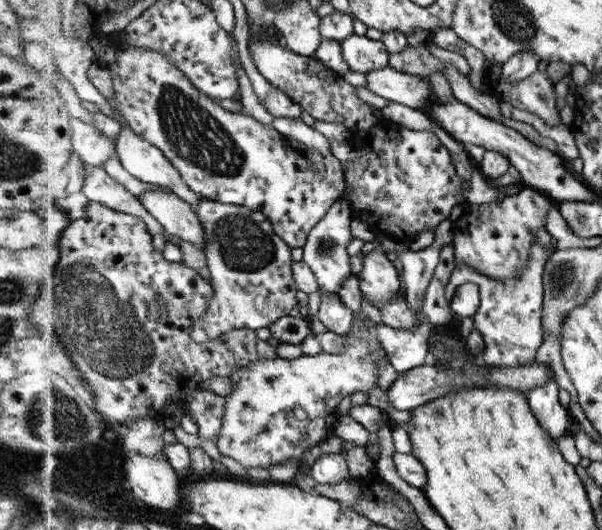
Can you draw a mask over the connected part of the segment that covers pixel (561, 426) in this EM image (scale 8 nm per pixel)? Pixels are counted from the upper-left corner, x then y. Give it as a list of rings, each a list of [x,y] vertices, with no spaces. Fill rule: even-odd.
[[[551,376],[551,380],[525,394],[539,423],[555,439],[566,435],[567,427],[573,421],[569,409],[559,402],[559,389],[555,376]]]

